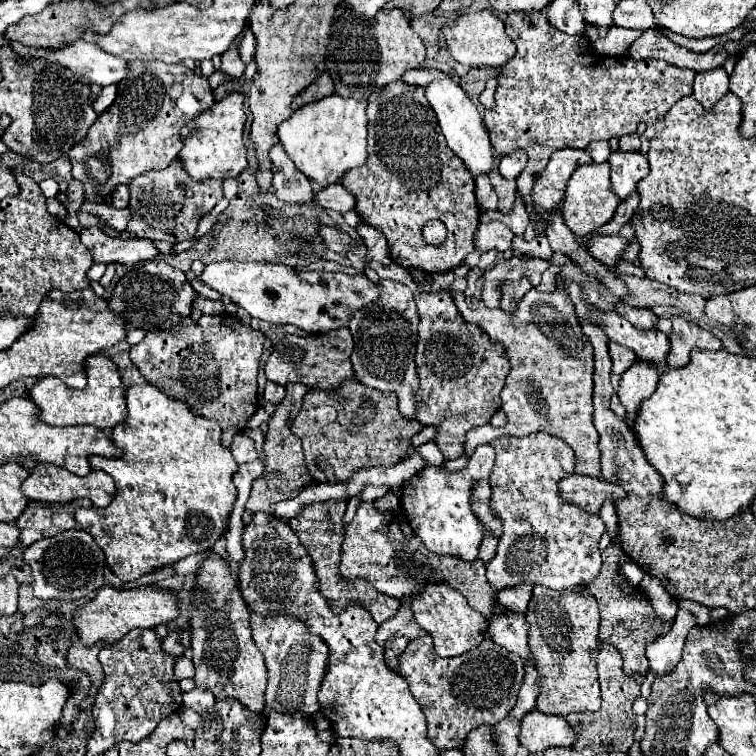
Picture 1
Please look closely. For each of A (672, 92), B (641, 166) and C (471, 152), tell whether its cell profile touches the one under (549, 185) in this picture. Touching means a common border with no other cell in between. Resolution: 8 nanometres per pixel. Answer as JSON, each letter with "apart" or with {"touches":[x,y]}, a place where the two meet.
{"A":{"touches":[545,167]},"B":"apart","C":"apart"}

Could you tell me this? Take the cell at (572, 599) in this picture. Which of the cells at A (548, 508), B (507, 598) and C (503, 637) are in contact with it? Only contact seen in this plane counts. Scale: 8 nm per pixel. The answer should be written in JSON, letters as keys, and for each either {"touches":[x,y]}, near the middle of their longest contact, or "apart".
{"A":{"touches":[562,589]},"B":{"touches":[529,600]},"C":{"touches":[528,635]}}

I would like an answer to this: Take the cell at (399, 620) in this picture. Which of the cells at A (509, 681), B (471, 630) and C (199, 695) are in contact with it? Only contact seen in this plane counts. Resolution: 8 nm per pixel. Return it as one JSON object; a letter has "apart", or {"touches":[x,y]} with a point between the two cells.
{"A":{"touches":[418,637]},"B":{"touches":[416,620]},"C":"apart"}

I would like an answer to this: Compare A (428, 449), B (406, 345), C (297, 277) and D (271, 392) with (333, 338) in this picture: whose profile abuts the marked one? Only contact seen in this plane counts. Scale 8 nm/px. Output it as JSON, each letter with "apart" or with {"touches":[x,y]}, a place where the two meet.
{"A":"apart","B":{"touches":[352,351]},"C":{"touches":[329,330]},"D":{"touches":[277,382]}}

